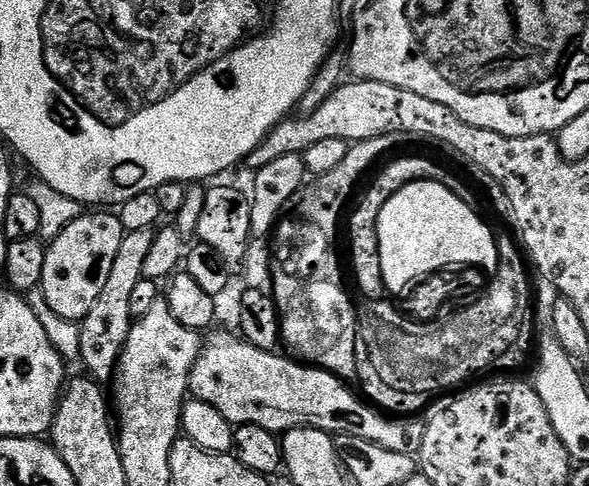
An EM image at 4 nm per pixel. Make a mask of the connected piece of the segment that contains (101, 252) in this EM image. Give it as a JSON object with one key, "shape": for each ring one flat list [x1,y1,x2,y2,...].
{"shape":[[84,212,78,220,74,220,56,238,47,243,42,264,42,280,39,289,46,296,46,304,58,316,77,324,94,308,94,300,102,296,102,288,106,288,106,279,110,277,110,268,114,264,114,256,118,256,118,248,122,248,125,236,124,225,112,212]]}

